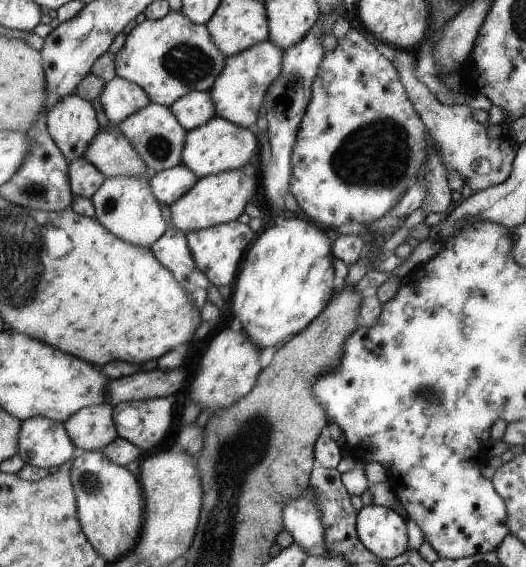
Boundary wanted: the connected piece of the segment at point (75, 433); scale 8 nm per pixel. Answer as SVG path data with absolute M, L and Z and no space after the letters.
M111 404L89 405L72 413L63 425L76 448L100 450L116 439L115 408Z

